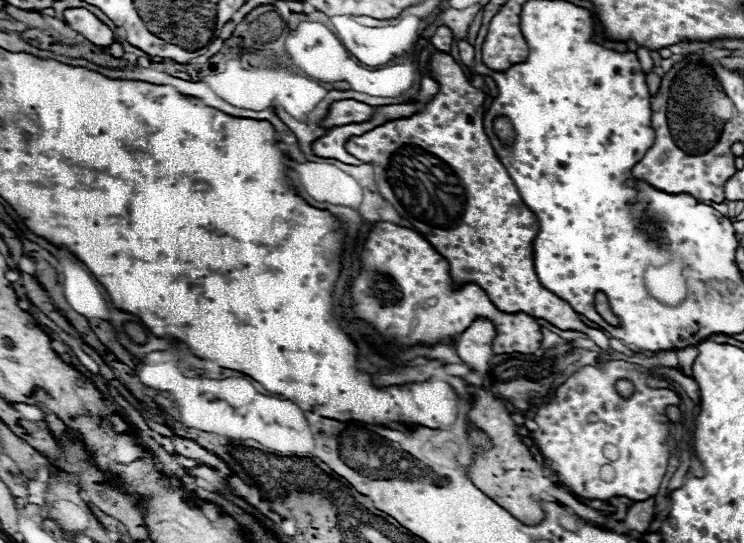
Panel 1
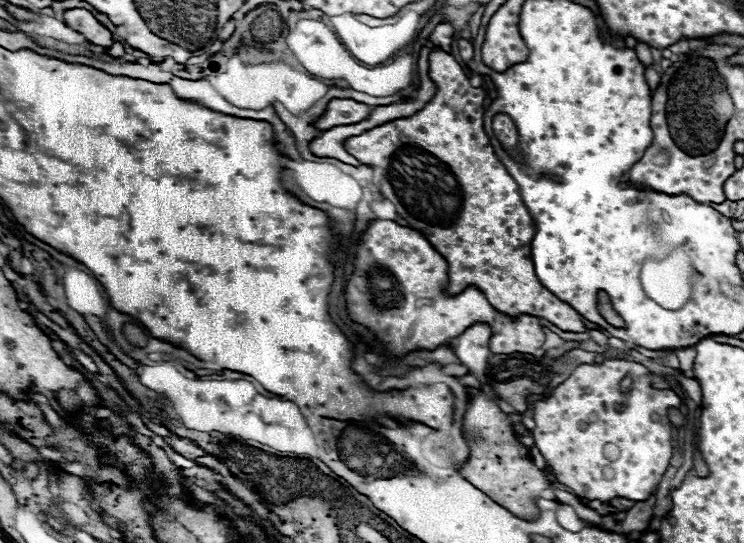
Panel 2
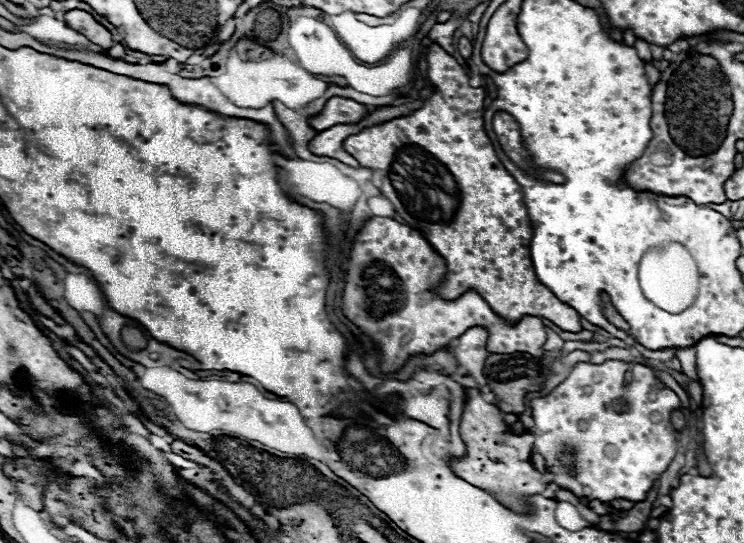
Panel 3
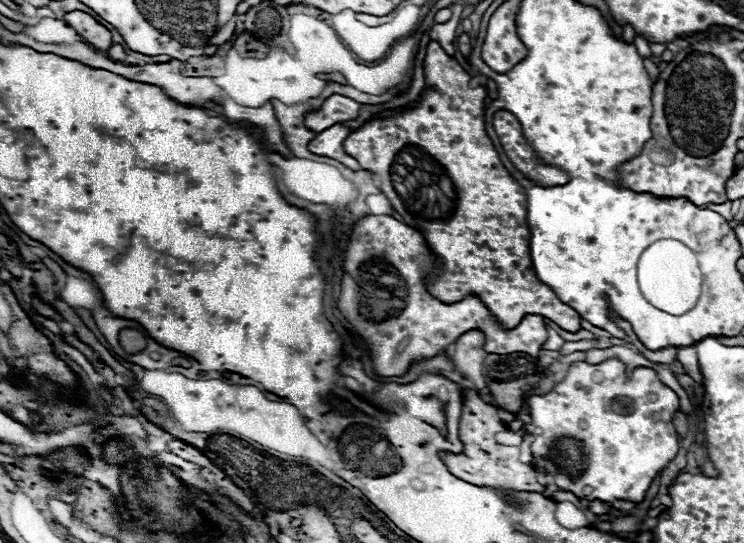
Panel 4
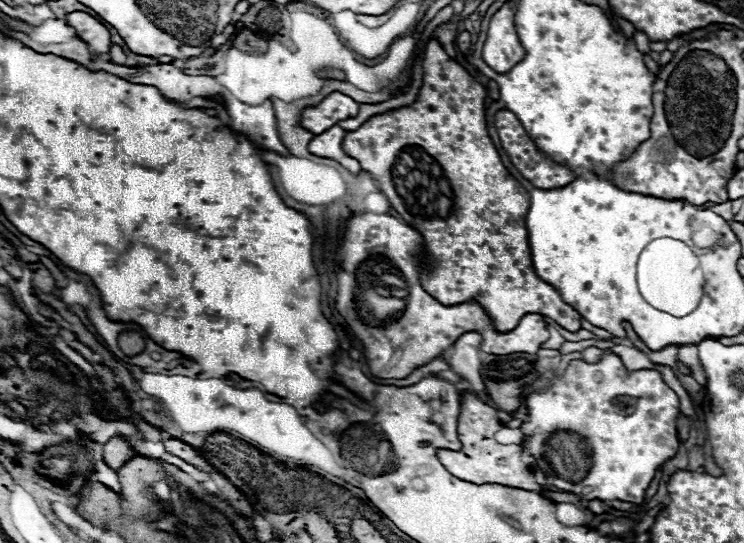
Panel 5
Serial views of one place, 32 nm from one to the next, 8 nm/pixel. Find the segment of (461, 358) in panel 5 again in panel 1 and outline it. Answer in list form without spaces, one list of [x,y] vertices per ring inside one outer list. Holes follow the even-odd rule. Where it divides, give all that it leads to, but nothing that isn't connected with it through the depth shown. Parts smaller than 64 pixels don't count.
[[[476,320],[460,336],[456,336],[456,354],[472,370],[484,370],[488,360],[494,356],[492,338],[496,336],[494,326],[488,320]]]

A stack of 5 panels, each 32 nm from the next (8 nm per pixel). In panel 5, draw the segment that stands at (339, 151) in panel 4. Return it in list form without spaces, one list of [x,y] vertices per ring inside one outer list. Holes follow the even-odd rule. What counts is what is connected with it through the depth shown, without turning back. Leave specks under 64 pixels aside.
[[[332,126],[332,128],[328,128],[326,132],[316,134],[314,140],[310,142],[308,150],[310,150],[314,156],[336,160],[338,164],[342,164],[342,166],[344,166],[346,170],[350,170],[352,174],[358,174],[358,172],[362,170],[360,164],[358,164],[354,158],[350,158],[348,154],[344,154],[344,150],[342,150],[344,134],[346,134],[346,130],[342,130],[340,126]]]

